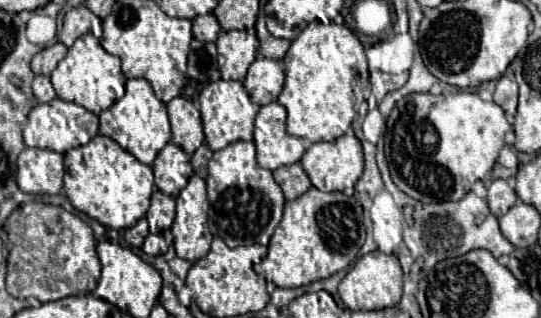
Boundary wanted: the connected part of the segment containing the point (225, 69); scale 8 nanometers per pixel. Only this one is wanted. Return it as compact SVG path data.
M231 30L231 32L221 32L221 38L217 38L217 50L219 50L219 70L223 80L245 80L247 68L257 56L259 42L255 36L241 32L241 30Z

